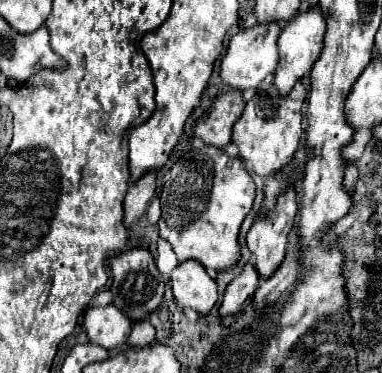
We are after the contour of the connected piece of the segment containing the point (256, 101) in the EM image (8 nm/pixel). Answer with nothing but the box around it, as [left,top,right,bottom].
[232,75,306,177]

